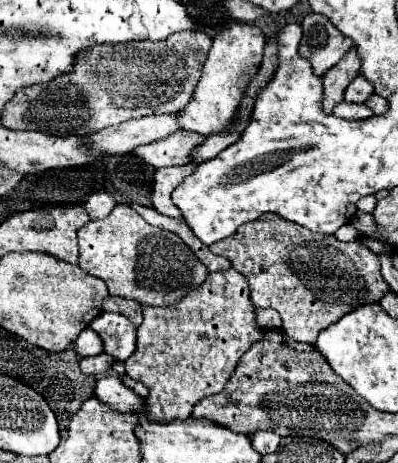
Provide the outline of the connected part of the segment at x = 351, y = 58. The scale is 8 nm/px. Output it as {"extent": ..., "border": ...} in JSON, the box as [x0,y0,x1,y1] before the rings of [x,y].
{"extent":[322,50,360,114],"border":[[[348,50],[348,54],[344,56],[344,60],[340,64],[336,64],[332,70],[328,70],[328,74],[322,76],[322,86],[324,86],[324,102],[322,102],[322,110],[324,114],[332,114],[332,108],[342,102],[342,94],[344,88],[358,76],[360,70],[360,60],[356,50]]]}

